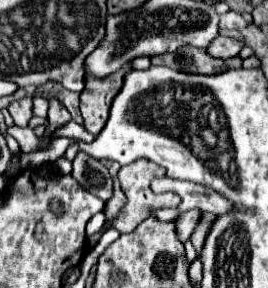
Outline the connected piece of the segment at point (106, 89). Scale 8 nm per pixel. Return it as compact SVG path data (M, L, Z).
M126 63L122 69L108 77L86 77L86 87L80 93L80 111L84 117L84 127L90 133L100 133L106 125L108 117L102 117L102 111L110 111L114 95L122 89L124 75L130 73L134 67L132 63Z

